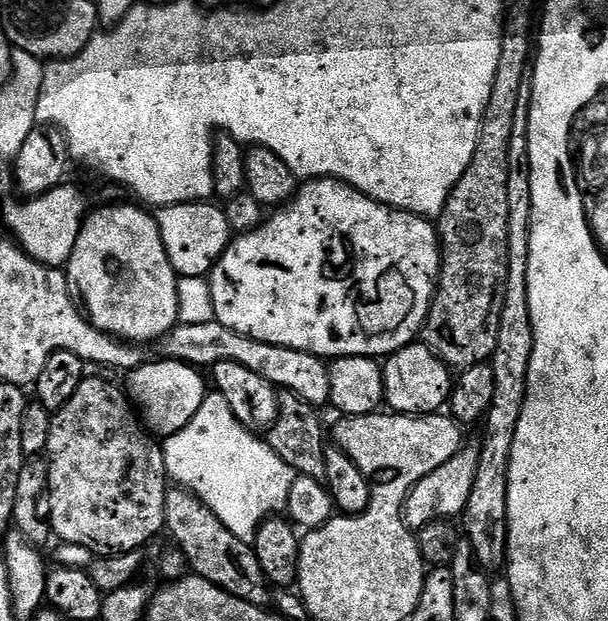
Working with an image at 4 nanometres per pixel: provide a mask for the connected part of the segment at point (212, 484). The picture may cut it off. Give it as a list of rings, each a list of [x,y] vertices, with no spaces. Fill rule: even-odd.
[[[207,397],[195,416],[165,440],[162,452],[166,458],[167,476],[179,488],[185,488],[203,502],[228,530],[247,545],[253,544],[258,526],[265,519],[287,510],[296,472],[270,448],[265,438],[247,431],[246,426],[232,413],[228,401],[224,401],[221,397]]]

